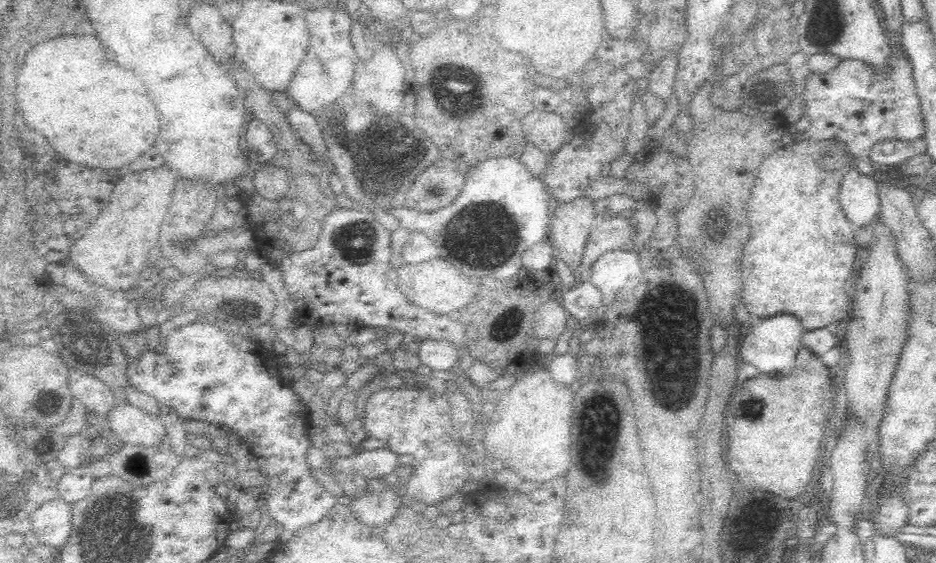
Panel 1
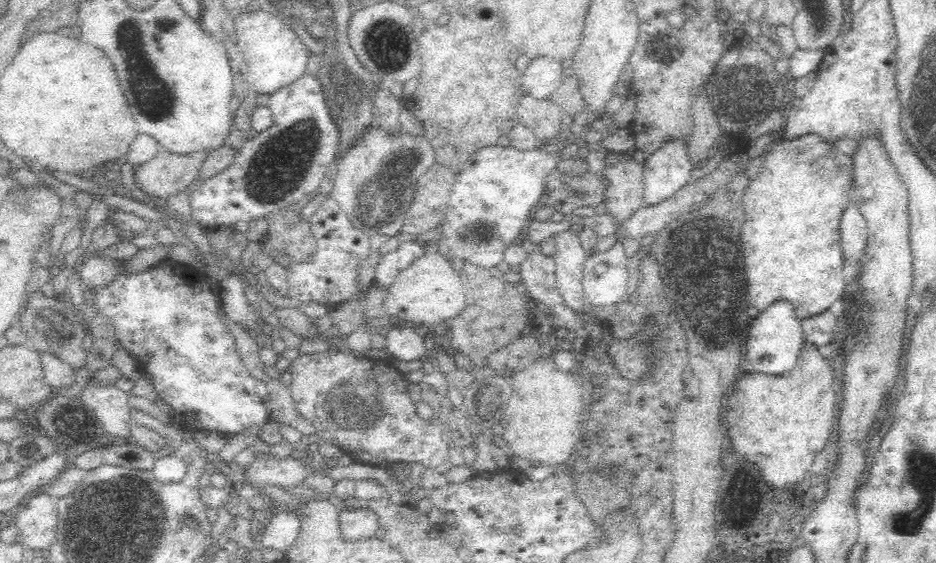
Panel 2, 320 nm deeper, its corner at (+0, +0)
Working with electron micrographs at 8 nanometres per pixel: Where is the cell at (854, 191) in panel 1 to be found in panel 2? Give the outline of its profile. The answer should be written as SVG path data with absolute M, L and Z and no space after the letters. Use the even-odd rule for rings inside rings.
M856 204L846 206L840 220L840 232L842 232L842 250L844 258L858 258L862 254L864 242L866 242L866 224L864 216L860 216L861 210Z

